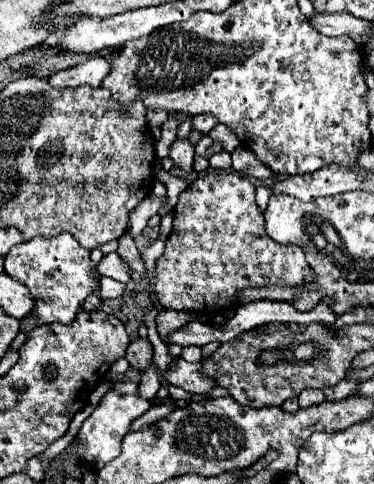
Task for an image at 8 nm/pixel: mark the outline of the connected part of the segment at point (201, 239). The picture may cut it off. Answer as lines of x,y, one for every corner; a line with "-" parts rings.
203,173
181,195
173,209
173,231
167,237
163,255
155,261
155,277
147,287
163,309
187,311
195,315
215,315
237,307
235,299
247,287
281,285
295,287
315,279
313,269
305,261
305,253
299,245
283,245
273,241
263,229
263,215
255,203
255,185
249,177
239,173

